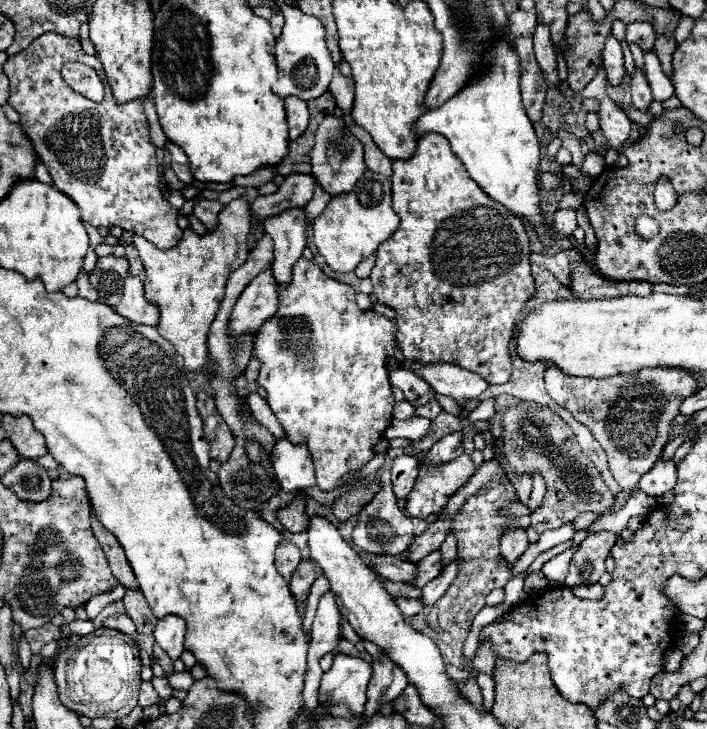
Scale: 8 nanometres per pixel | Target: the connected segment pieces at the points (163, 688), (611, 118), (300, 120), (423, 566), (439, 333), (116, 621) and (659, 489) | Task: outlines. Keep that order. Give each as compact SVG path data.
M153 676L153 678L151 678L151 684L153 684L153 688L157 690L157 694L159 694L163 700L167 700L167 698L173 694L167 678L157 678L157 676Z
M605 98L599 108L599 124L601 124L601 132L609 144L609 150L605 154L606 166L614 166L618 157L617 148L621 144L625 144L629 138L631 120L611 98Z
M289 96L285 98L285 112L287 112L287 124L289 124L289 140L295 140L307 128L307 120L309 120L307 102L303 102L297 96Z
M437 550L437 552L431 552L429 556L425 556L419 564L419 574L417 574L417 578L415 578L415 586L425 586L427 582L431 582L433 578L437 578L439 576L439 572L441 572L441 550Z
M437 132L423 134L419 138L417 148L411 158L393 162L391 182L393 182L393 210L399 214L401 224L399 224L397 232L389 240L385 240L381 244L381 248L377 248L377 262L375 262L369 278L373 282L373 292L377 294L377 302L389 306L395 312L395 322L399 326L399 332L397 332L399 350L403 352L405 360L413 360L413 362L421 362L421 364L449 362L449 364L457 364L469 372L483 376L489 384L505 384L509 380L511 368L513 368L509 344L511 344L517 320L519 320L519 316L523 316L525 308L531 306L531 302L537 298L537 288L535 288L535 280L531 276L531 266L529 266L529 254L531 254L529 238L527 238L521 218L513 216L513 212L509 212L509 208L505 208L503 204L497 204L491 196L485 196L485 192L479 188L479 184L467 174L461 160L451 152L447 138Z
M127 614L111 616L111 618L107 618L103 624L109 624L111 628L115 628L115 630L119 630L119 632L127 634L127 636L131 636L133 640L137 640L137 636L139 636L139 632L137 632L137 626L133 624L133 620L131 620Z
M657 460L657 464L645 472L637 484L637 488L649 496L663 496L673 490L677 480L677 468L673 460Z

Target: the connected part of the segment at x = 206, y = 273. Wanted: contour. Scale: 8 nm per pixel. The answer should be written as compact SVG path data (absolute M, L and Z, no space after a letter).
M245 196L229 202L219 212L219 222L215 230L205 234L193 232L193 228L183 230L183 238L171 250L155 248L143 236L135 236L133 244L145 266L145 296L155 302L161 310L161 320L157 324L159 334L169 340L175 350L185 358L187 370L201 370L207 364L205 340L209 326L217 308L225 296L225 284L231 272L247 260L245 238L251 230L251 212Z

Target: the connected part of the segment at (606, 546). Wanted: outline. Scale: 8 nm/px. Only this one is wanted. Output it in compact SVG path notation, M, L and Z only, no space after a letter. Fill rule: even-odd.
M595 532L587 536L589 544L581 544L569 564L569 572L565 578L565 586L585 586L591 582L597 582L607 570L605 570L605 558L609 556L615 536L611 532ZM597 542L597 544L591 544Z

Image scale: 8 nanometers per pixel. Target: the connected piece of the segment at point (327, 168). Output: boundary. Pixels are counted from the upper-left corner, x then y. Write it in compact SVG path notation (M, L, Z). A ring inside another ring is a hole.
M327 116L321 122L321 126L317 128L315 148L311 150L311 164L313 164L313 176L331 196L341 194L341 192L349 192L367 168L363 162L363 144L353 134L349 134L341 126L341 122L333 116Z

